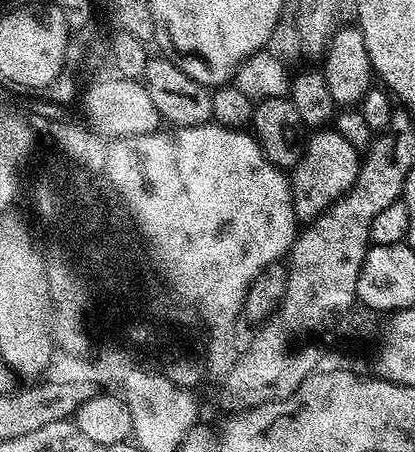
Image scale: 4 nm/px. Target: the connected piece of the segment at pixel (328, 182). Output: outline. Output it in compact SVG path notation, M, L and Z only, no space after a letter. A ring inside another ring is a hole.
M322 128L309 135L305 143L302 159L293 167L289 175L290 195L294 201L294 217L299 223L309 224L334 205L342 195L352 188L358 175L360 150L353 146L342 134L331 128Z

